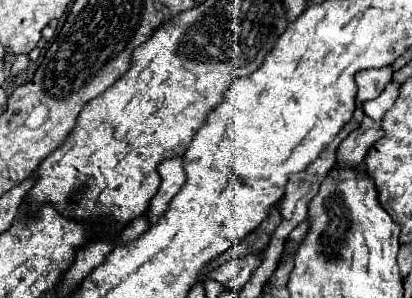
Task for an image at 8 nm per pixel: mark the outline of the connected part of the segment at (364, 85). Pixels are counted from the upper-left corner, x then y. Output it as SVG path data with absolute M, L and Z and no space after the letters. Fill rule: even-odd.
M392 66L376 68L376 70L362 70L356 74L356 86L358 86L358 102L366 102L372 98L378 98L382 90L390 84L394 74Z

